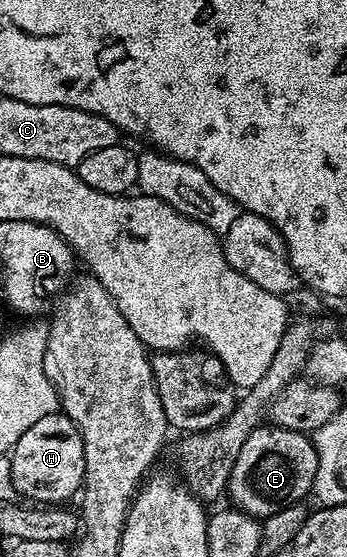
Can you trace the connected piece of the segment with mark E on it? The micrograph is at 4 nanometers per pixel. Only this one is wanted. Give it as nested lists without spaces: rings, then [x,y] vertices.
[[[261,425],[253,433],[249,433],[249,437],[245,440],[245,445],[241,448],[241,453],[237,457],[237,461],[233,465],[233,473],[229,473],[229,481],[227,482],[227,490],[225,492],[226,498],[230,500],[234,506],[238,507],[240,511],[247,515],[252,515],[255,519],[260,521],[267,519],[273,513],[277,513],[277,509],[285,509],[294,503],[303,503],[306,500],[306,495],[312,494],[315,478],[317,477],[317,449],[314,442],[302,431],[290,431],[289,429],[281,429],[274,425]]]

